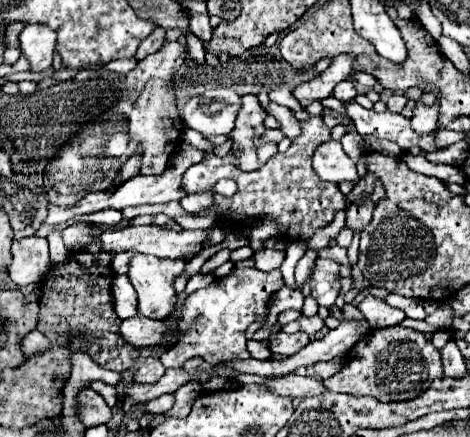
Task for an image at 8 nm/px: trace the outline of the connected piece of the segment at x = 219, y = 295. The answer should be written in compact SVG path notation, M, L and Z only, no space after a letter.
M240 268L218 282L192 292L182 304L182 316L178 320L180 342L166 348L160 356L164 368L182 368L184 362L200 356L208 364L228 360L248 360L246 330L250 324L260 320L260 314L268 314L268 302L274 292L284 286L280 270L260 272L256 268Z

